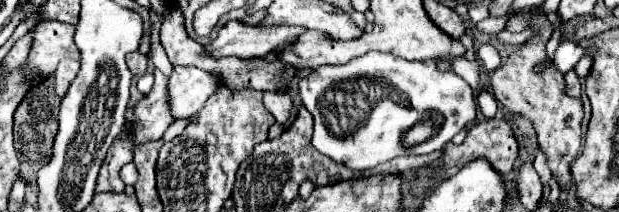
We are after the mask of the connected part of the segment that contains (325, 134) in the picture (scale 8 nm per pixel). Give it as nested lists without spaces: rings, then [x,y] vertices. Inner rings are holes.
[[[368,52],[344,66],[324,66],[314,70],[300,80],[300,96],[306,110],[314,116],[312,146],[330,156],[330,160],[358,172],[372,170],[396,156],[442,150],[446,142],[476,120],[472,88],[460,76],[454,72],[440,72],[436,60],[404,60],[382,52]],[[362,78],[382,78],[392,90],[404,94],[408,104],[396,104],[388,96],[378,100],[364,96]],[[418,122],[432,122],[434,132],[420,144],[404,146],[402,140],[406,130]]]

